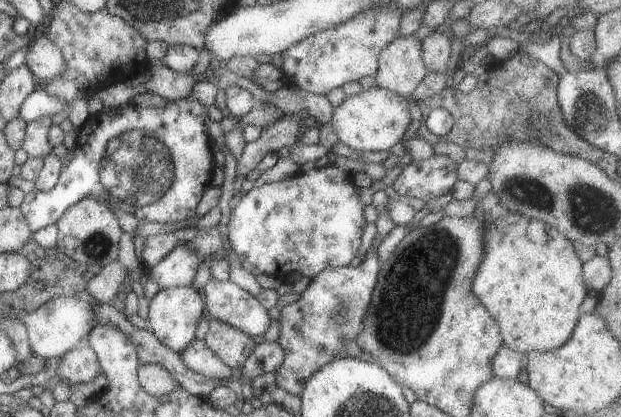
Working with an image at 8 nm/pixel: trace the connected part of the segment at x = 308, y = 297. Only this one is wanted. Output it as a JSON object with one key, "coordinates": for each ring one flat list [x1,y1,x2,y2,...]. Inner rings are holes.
{"coordinates":[[376,243,369,247,365,258,355,267,347,264,321,269,310,277,296,301,279,309,276,319,279,328,275,342,281,345,284,355,280,365,272,371,275,375,273,386,299,397,304,382,317,369,330,363,335,354,348,357,349,351,354,349,354,340,363,328,363,319,381,266,375,247]]}

